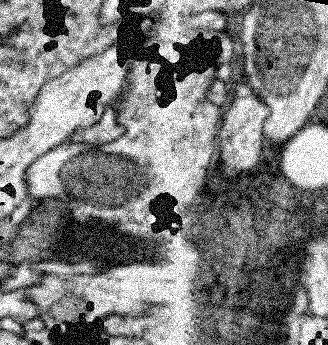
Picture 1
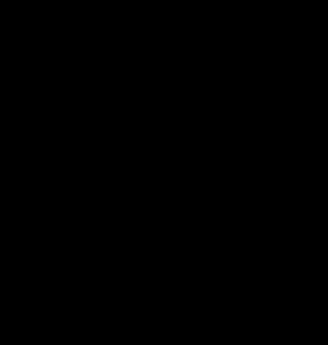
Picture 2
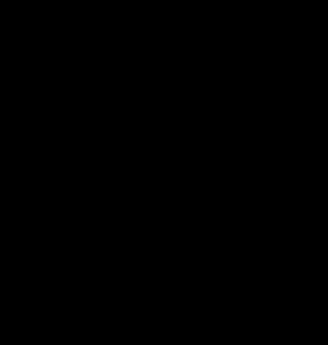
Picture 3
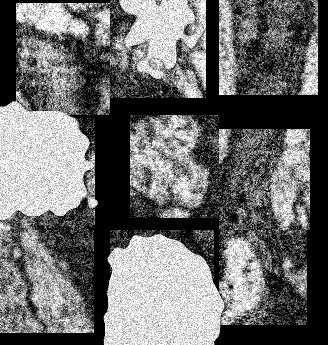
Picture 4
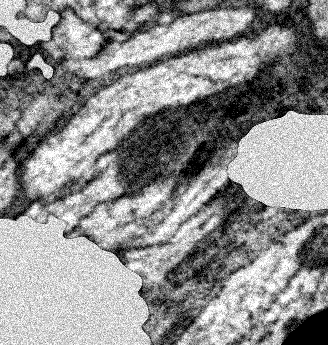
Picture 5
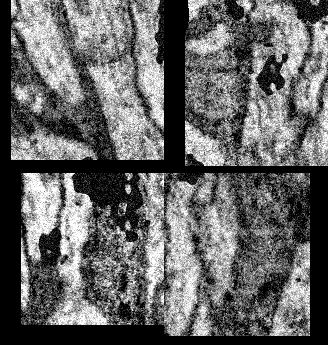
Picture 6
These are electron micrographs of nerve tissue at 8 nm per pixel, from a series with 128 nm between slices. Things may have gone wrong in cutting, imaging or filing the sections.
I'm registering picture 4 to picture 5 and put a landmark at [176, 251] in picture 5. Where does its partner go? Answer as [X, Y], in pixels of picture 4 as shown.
[220, 160]

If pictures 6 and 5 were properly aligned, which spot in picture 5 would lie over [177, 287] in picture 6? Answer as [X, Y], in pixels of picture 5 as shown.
[141, 232]

